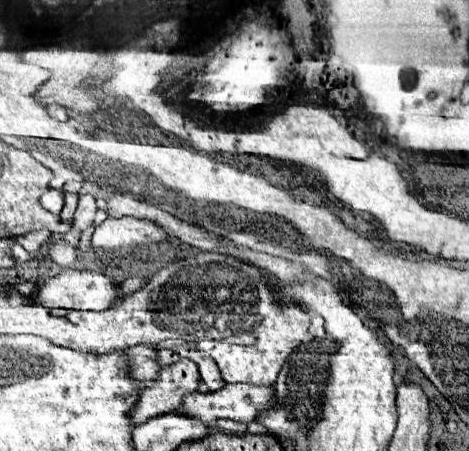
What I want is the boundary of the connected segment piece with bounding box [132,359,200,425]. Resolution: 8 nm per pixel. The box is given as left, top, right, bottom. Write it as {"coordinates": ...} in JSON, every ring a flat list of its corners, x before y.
{"coordinates":[[180,359,174,365,162,367,154,387,142,389,140,399,132,409,132,421,140,425,158,415,176,413,182,405,182,399,188,393,198,391,198,385,200,373,190,359]]}

